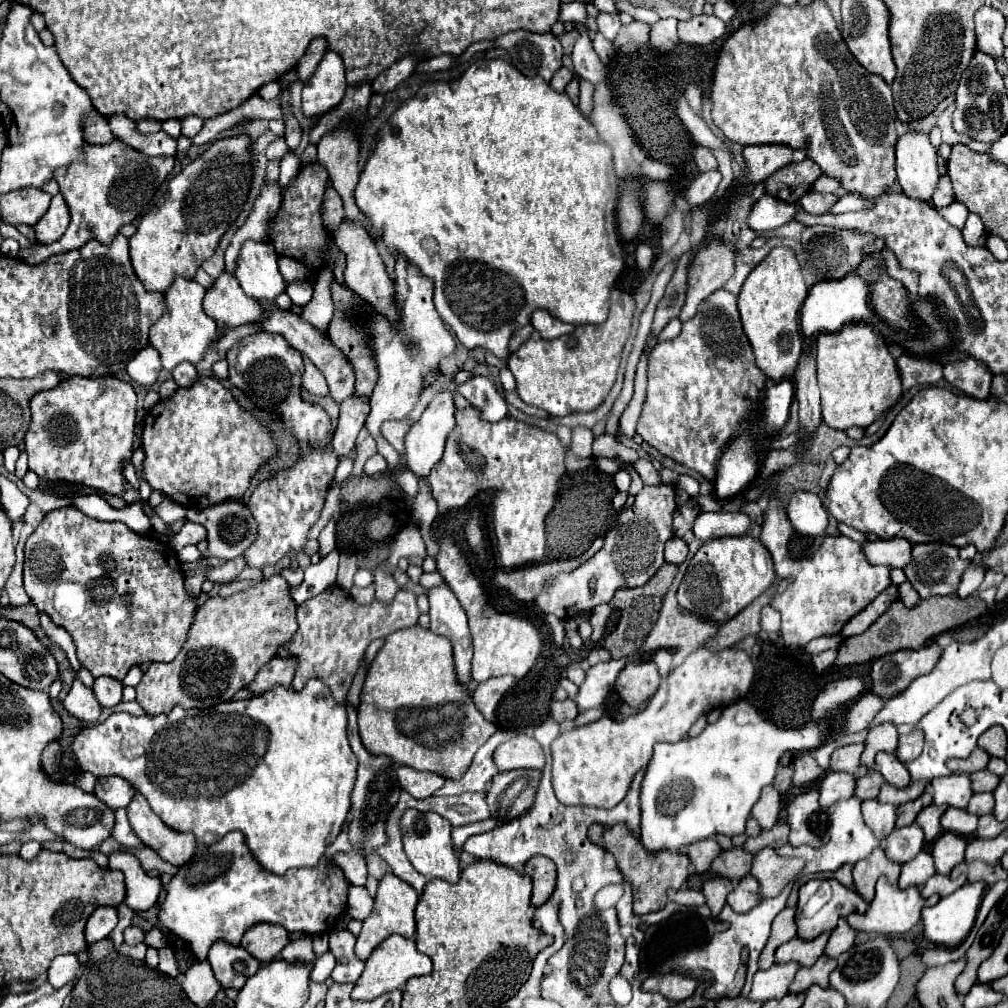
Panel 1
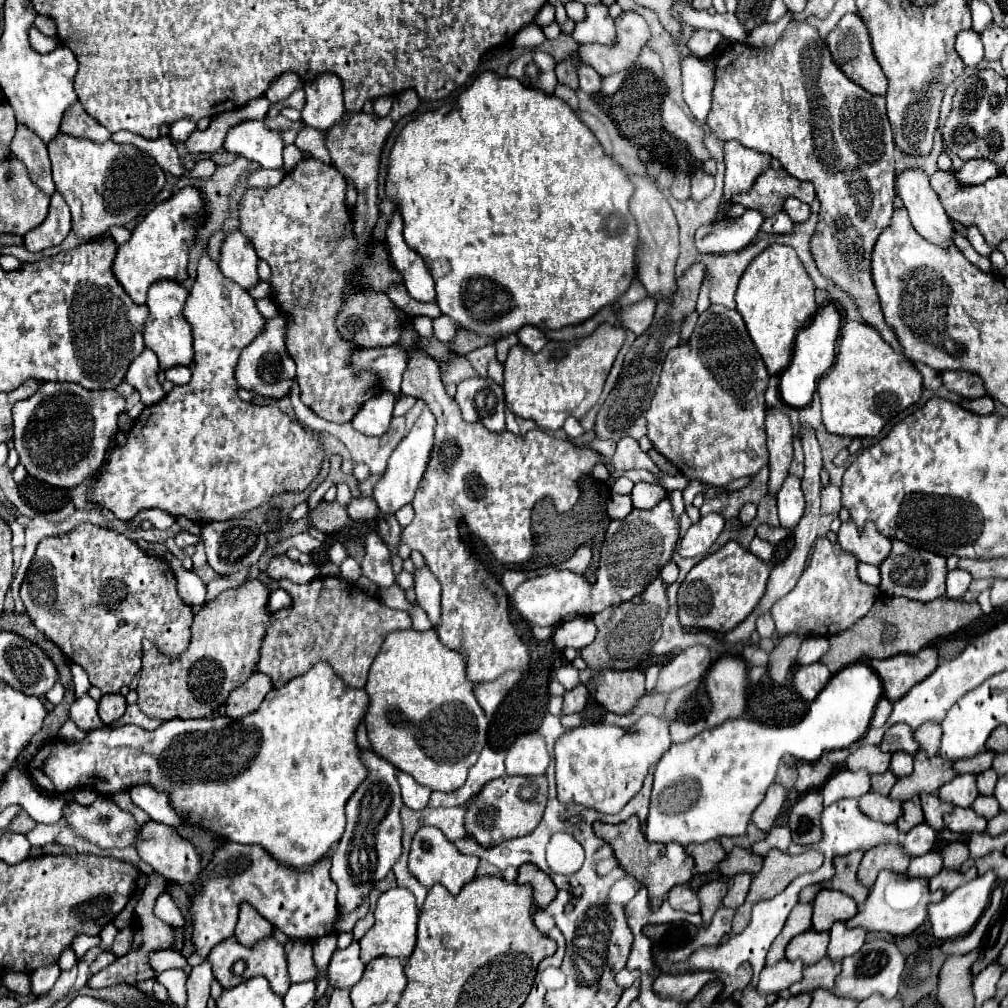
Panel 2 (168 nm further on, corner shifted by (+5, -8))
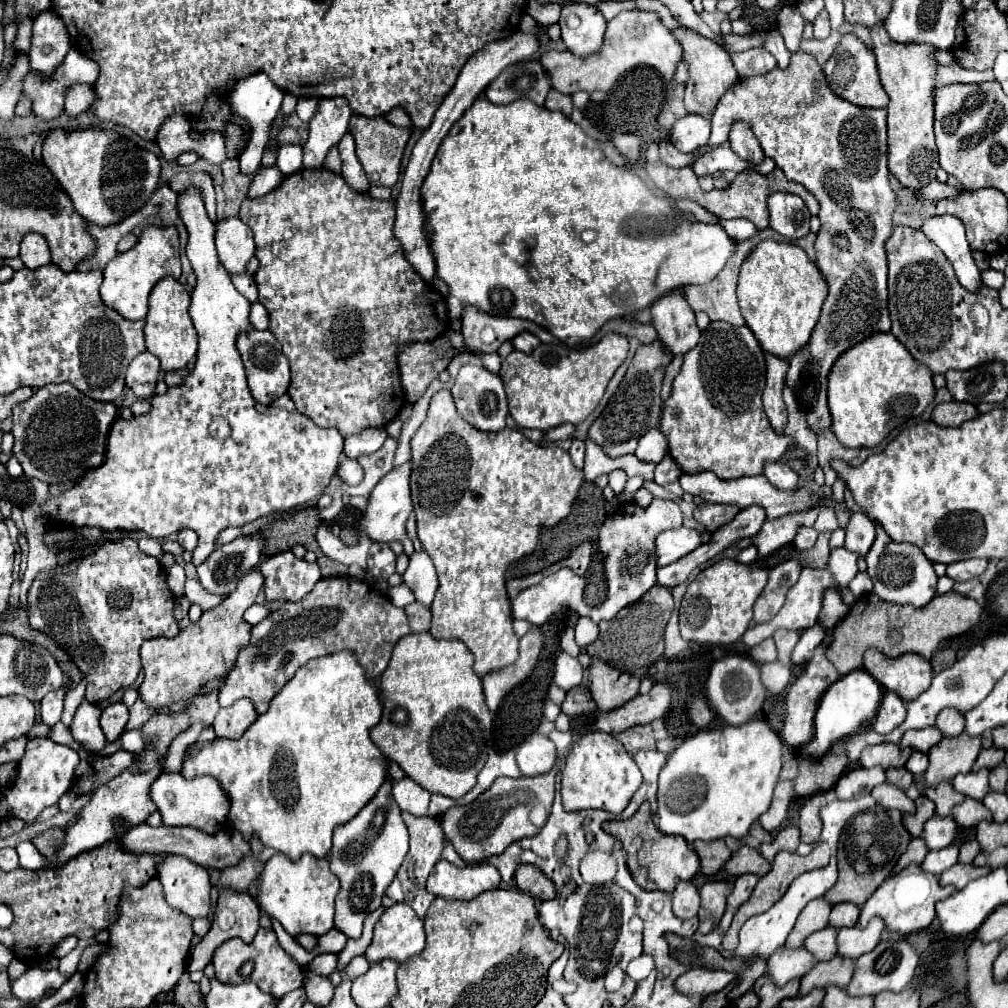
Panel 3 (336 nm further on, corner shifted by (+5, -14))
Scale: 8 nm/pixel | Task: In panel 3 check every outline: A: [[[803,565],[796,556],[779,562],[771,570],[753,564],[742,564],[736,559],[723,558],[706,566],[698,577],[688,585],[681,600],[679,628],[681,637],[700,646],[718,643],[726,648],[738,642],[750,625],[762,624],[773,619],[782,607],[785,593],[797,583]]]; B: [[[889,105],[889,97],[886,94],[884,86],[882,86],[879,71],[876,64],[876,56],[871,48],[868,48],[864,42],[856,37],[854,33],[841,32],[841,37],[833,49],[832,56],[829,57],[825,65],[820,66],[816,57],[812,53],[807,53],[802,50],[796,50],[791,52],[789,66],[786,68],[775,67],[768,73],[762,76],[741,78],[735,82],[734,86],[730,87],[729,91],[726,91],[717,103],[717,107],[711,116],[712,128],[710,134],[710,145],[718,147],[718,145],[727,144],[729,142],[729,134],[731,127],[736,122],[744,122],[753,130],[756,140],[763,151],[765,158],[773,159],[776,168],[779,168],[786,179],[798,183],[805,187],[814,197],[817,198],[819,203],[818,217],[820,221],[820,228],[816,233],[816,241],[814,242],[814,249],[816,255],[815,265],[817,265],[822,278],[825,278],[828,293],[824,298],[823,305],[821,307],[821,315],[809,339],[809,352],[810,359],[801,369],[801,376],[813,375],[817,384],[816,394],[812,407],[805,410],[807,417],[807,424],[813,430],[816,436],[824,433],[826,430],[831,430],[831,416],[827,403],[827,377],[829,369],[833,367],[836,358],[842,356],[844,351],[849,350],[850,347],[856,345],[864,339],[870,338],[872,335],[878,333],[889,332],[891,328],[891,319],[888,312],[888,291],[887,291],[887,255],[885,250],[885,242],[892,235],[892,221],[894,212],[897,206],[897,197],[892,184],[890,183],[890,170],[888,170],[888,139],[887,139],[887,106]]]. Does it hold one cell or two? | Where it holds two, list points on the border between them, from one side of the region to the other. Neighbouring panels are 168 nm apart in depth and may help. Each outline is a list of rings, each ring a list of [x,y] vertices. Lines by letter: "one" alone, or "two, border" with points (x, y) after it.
A: two, border (769, 570), (767, 582), (752, 607), (752, 624)
B: two, border (823, 66), (823, 73), (831, 90), (849, 102), (860, 106), (886, 108)

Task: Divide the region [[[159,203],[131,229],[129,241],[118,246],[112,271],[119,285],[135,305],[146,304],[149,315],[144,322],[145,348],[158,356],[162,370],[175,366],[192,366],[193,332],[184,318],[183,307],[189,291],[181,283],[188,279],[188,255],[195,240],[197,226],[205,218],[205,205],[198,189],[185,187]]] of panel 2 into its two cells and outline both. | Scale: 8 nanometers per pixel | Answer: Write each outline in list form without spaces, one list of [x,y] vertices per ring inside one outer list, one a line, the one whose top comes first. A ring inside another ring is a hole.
[[[185,187],[159,203],[131,229],[129,241],[118,246],[112,271],[119,285],[135,305],[146,303],[147,292],[155,281],[171,279],[182,283],[188,279],[188,255],[195,240],[197,226],[205,218],[205,205],[198,189]]]
[[[171,279],[155,281],[148,289],[145,304],[149,309],[149,315],[144,322],[143,339],[145,348],[154,351],[158,356],[159,367],[162,370],[193,365],[193,332],[183,315],[187,297],[189,297],[189,291]]]

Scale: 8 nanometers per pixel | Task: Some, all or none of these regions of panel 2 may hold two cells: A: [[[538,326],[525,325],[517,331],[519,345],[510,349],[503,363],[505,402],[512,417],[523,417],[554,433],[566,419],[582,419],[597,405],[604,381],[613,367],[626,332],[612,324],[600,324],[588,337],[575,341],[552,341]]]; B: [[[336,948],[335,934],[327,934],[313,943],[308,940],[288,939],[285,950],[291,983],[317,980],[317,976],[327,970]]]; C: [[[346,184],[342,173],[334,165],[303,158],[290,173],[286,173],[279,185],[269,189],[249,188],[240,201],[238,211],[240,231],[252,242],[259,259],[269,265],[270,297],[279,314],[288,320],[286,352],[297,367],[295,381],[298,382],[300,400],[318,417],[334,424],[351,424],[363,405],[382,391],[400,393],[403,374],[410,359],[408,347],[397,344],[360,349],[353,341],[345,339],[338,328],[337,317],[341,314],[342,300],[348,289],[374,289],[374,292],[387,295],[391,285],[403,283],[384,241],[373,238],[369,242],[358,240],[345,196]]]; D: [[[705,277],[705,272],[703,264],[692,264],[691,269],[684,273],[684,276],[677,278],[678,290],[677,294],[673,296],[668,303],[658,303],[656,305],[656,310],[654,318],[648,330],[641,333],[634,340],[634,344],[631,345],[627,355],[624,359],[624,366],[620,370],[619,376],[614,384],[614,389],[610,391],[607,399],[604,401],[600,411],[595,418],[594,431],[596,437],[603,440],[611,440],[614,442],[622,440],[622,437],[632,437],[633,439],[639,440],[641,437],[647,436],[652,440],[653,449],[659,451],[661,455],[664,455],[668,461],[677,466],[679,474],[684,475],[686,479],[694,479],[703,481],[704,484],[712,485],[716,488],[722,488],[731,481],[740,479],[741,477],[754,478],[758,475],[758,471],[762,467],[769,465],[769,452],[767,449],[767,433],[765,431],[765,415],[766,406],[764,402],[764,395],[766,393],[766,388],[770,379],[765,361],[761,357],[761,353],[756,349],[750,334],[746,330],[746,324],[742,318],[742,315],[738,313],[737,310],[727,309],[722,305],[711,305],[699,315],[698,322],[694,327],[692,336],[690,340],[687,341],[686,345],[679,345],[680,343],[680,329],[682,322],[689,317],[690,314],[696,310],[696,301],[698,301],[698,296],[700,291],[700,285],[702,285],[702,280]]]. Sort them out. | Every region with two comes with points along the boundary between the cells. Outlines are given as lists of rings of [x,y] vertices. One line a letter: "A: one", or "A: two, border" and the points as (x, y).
A: two, border (548, 339), (537, 351), (519, 344)
B: two, border (312, 943), (313, 961), (320, 972)
C: two, border (360, 350), (351, 358), (352, 369), (356, 373), (361, 369), (370, 369), (385, 389)
D: two, border (679, 345), (673, 347), (663, 360), (657, 387), (645, 413), (647, 435)

